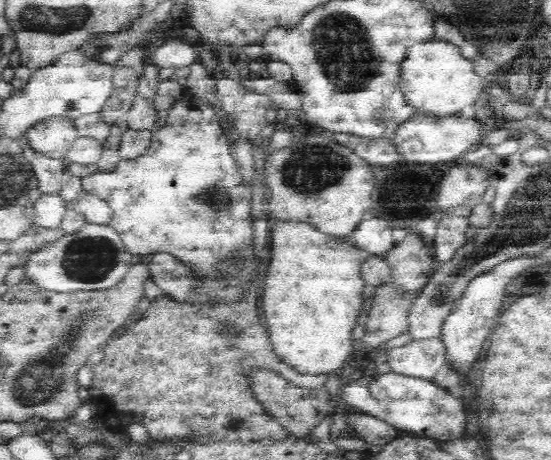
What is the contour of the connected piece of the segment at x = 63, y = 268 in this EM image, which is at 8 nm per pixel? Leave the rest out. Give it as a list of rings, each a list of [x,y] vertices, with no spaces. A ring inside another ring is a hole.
[[[85,191],[74,201],[74,206],[85,217],[87,224],[76,234],[67,234],[31,254],[24,266],[24,276],[45,290],[93,291],[114,288],[133,265],[133,255],[127,252],[119,234],[110,225],[111,209],[104,200]]]

